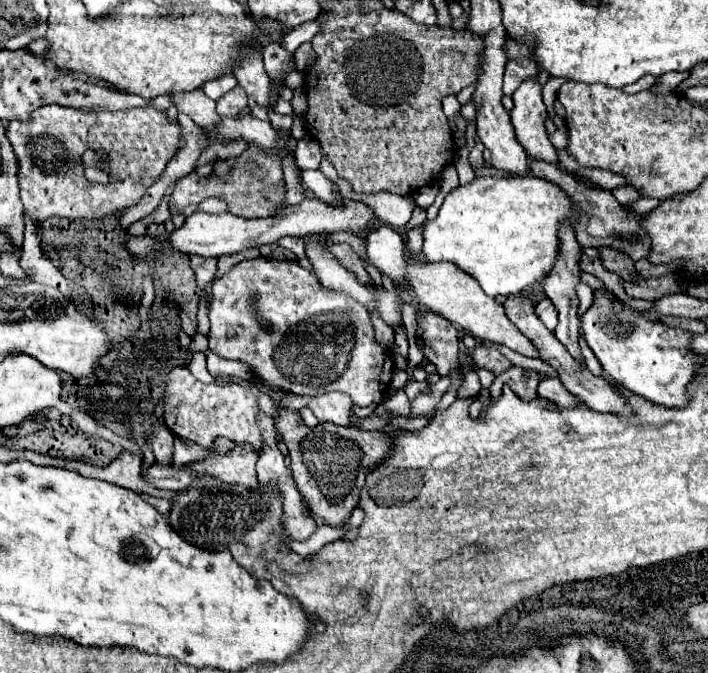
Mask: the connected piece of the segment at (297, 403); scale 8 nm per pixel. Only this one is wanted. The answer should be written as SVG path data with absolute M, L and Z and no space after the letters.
M285 394L279 400L281 408L311 408L319 422L335 422L339 426L349 426L351 414L351 398L347 394L323 394L323 396L293 396Z

